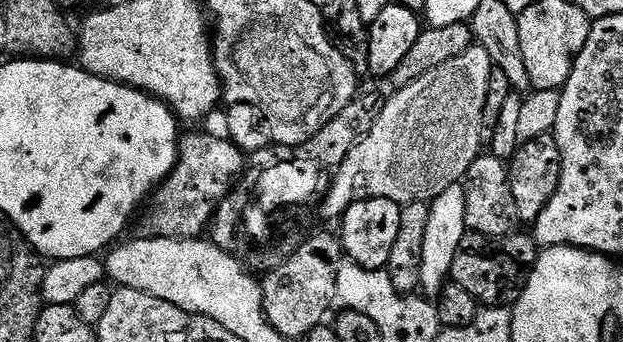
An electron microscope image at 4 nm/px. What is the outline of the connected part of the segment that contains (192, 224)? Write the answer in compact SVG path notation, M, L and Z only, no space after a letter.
M205 131L182 134L177 149L177 164L161 186L152 192L144 208L144 234L154 239L196 239L204 236L215 208L245 174L246 166L246 152L240 151L232 139L216 139Z

